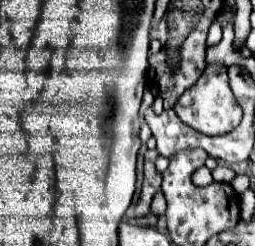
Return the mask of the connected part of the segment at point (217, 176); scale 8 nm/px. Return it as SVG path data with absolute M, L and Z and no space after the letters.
M218 166L216 170L212 170L212 176L216 182L232 182L236 178L236 172L232 168L226 166Z

